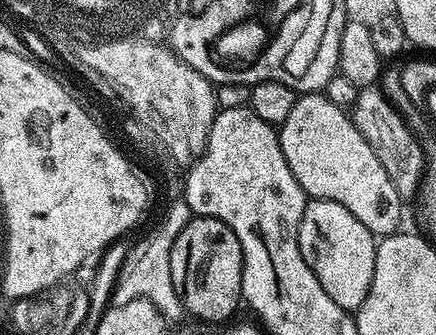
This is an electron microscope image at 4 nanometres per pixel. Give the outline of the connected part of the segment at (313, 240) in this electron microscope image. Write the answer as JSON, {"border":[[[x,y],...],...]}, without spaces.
{"border":[[[311,199],[299,222],[299,248],[301,257],[313,269],[321,289],[341,305],[341,309],[352,313],[358,311],[369,293],[373,281],[376,236],[372,235],[345,205],[328,199]]]}

